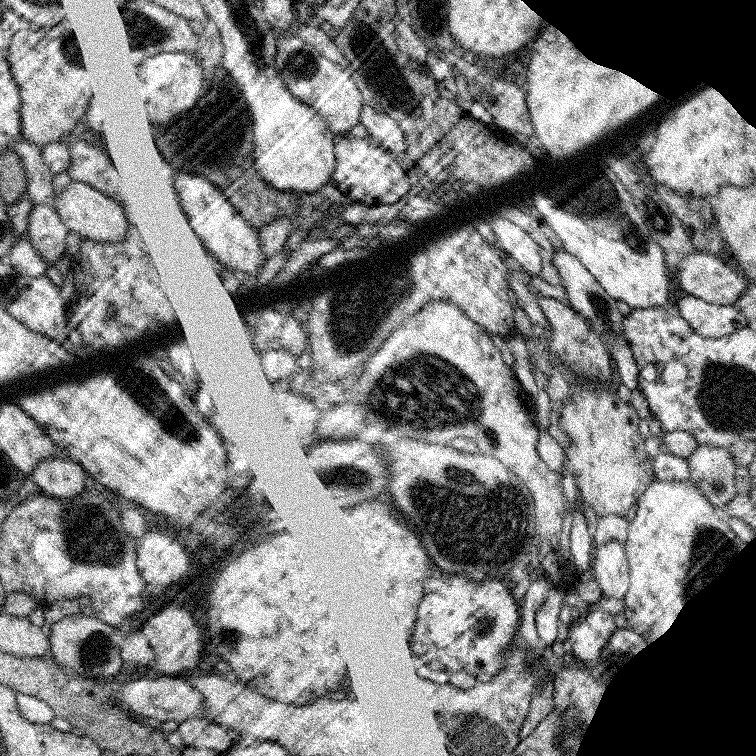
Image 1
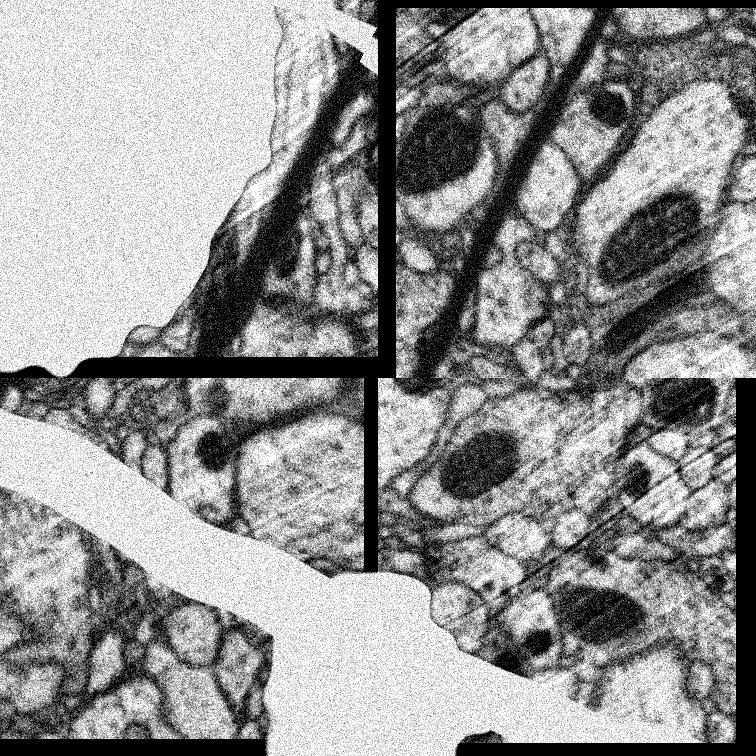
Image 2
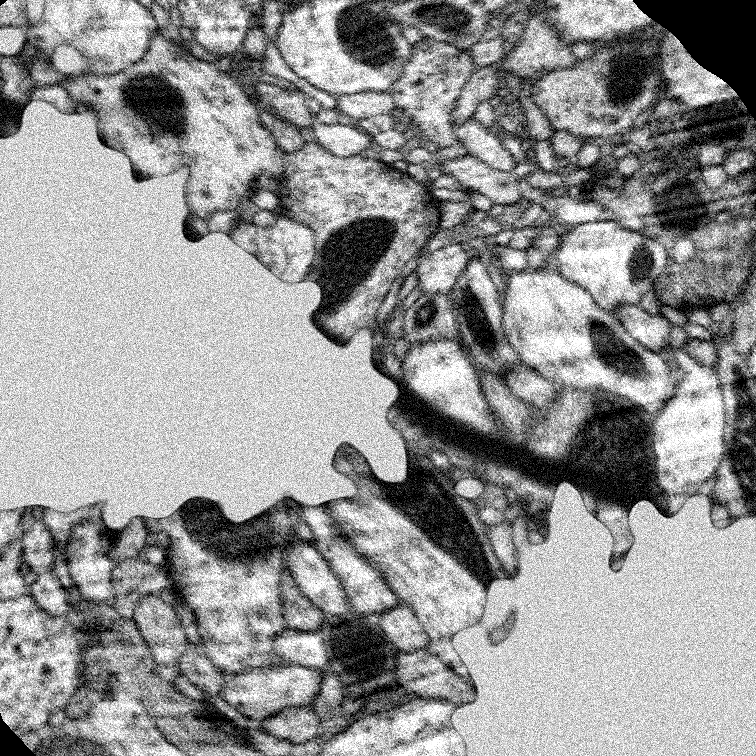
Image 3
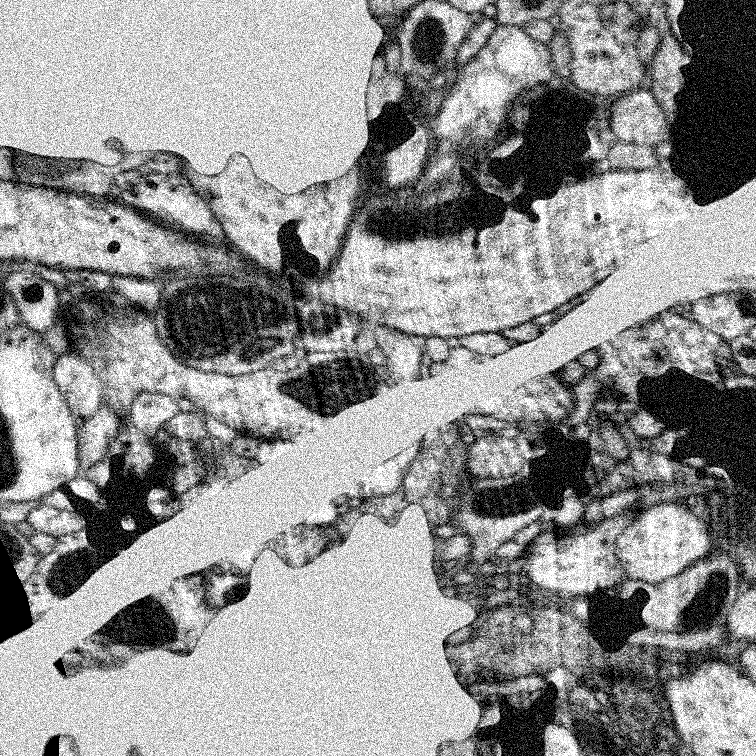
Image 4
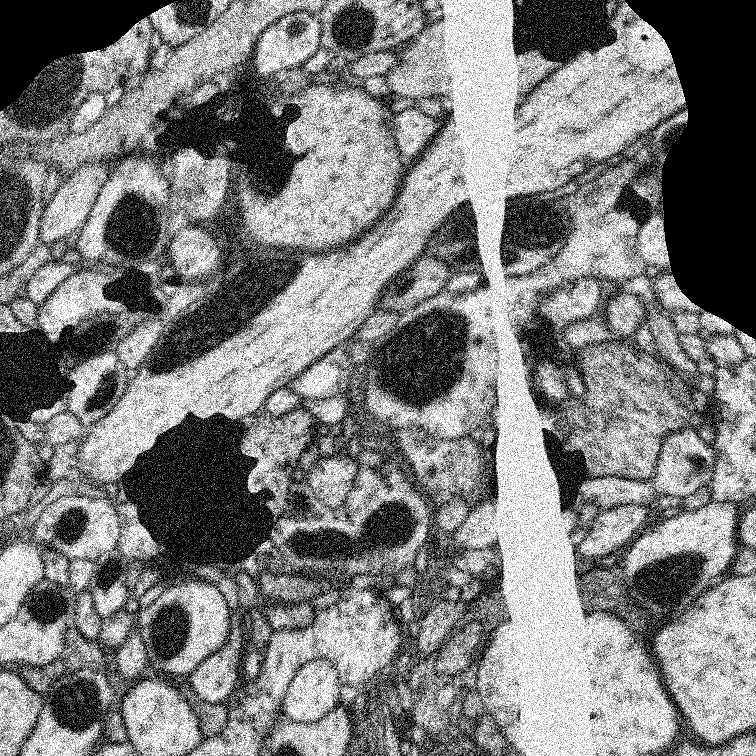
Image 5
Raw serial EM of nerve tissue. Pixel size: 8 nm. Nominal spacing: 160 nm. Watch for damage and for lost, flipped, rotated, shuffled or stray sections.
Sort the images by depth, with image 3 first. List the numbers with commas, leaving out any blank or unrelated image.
3, 1, 4, 5, 2

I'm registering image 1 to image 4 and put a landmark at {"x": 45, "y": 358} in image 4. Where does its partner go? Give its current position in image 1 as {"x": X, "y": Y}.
{"x": 623, "y": 602}

